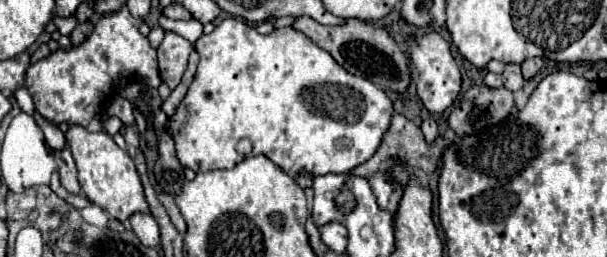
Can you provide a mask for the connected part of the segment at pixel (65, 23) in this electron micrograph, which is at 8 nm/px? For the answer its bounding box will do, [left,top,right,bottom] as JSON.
[55,16,77,36]

